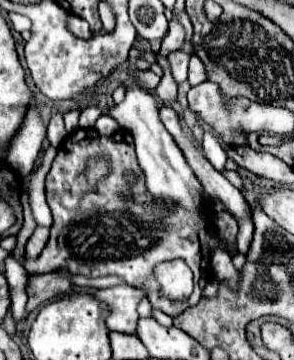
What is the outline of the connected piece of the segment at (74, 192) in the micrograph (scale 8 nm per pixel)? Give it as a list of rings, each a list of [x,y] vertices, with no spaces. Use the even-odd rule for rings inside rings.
[[[77,129],[67,135],[59,145],[57,157],[47,175],[47,203],[53,213],[51,237],[37,259],[31,261],[23,257],[23,267],[29,275],[51,273],[57,269],[67,269],[73,275],[85,277],[117,275],[129,285],[147,285],[153,309],[161,309],[169,317],[177,317],[187,307],[199,303],[203,287],[213,279],[213,249],[221,247],[233,255],[233,249],[227,245],[227,241],[217,235],[215,213],[211,215],[209,207],[203,217],[199,213],[185,211],[177,203],[169,203],[169,199],[153,199],[153,195],[149,195],[143,171],[139,169],[135,157],[133,137],[125,129],[123,133],[111,137],[101,137],[95,129]],[[93,155],[107,157],[111,171],[99,183],[89,185],[85,177],[85,165]],[[127,171],[133,171],[139,179],[131,189],[125,183]],[[173,259],[183,259],[195,275],[195,289],[189,299],[171,301],[169,297],[163,297],[161,287],[153,277],[151,269],[155,269],[155,265]]]

